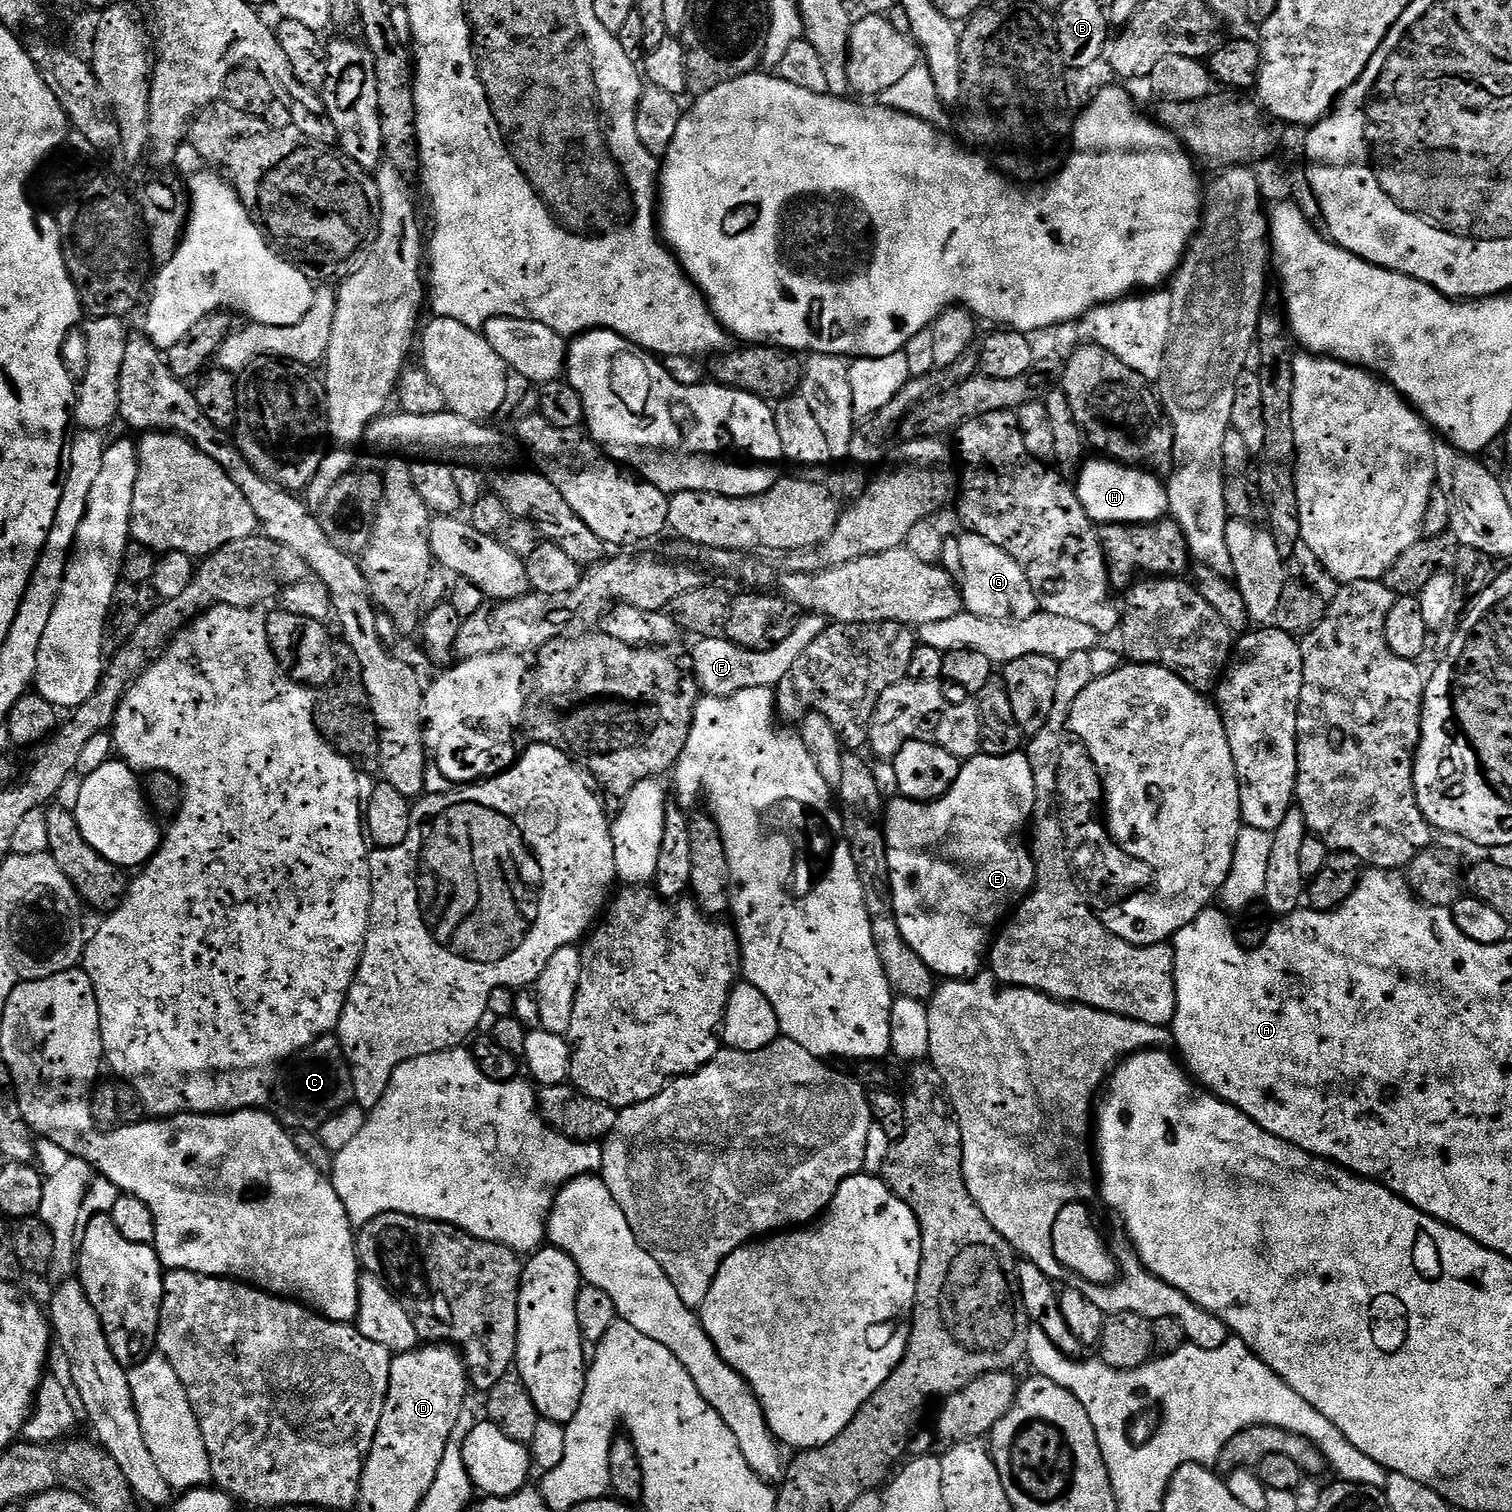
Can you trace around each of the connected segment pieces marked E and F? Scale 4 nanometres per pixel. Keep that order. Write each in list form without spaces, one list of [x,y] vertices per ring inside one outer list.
[[[1023,751],[1015,752],[1009,756],[973,756],[971,760],[965,760],[960,765],[958,778],[952,783],[952,789],[945,796],[936,800],[906,800],[903,798],[889,799],[884,814],[884,837],[888,843],[888,873],[892,883],[892,901],[898,918],[898,930],[902,930],[902,938],[926,962],[926,966],[937,977],[950,980],[966,980],[981,971],[985,967],[986,957],[990,952],[990,945],[994,939],[995,929],[1019,905],[1020,901],[1032,891],[1032,885],[1036,883],[1036,871],[1032,854],[1027,843],[1020,844],[1020,831],[1025,831],[1026,822],[1031,821],[1036,791],[1034,790],[1034,774],[1030,770],[1030,762]]]
[[[815,614],[801,615],[800,621],[790,630],[790,634],[782,636],[771,648],[754,650],[738,646],[733,640],[724,636],[697,639],[692,648],[692,668],[694,679],[701,689],[710,696],[732,696],[738,690],[754,690],[755,688],[775,689],[794,670],[794,662],[802,658],[806,646],[818,638],[826,627],[823,616]]]

